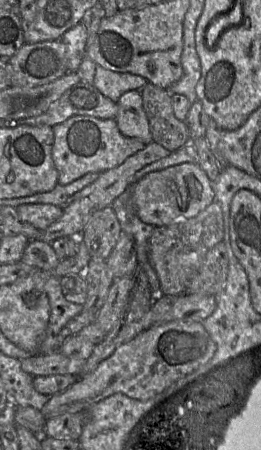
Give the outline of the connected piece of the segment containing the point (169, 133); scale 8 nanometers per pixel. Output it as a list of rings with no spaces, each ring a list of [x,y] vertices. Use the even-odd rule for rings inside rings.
[[[147,83],[140,93],[153,142],[171,153],[182,148],[190,140],[190,134],[186,123],[174,115],[172,94],[151,83]]]

